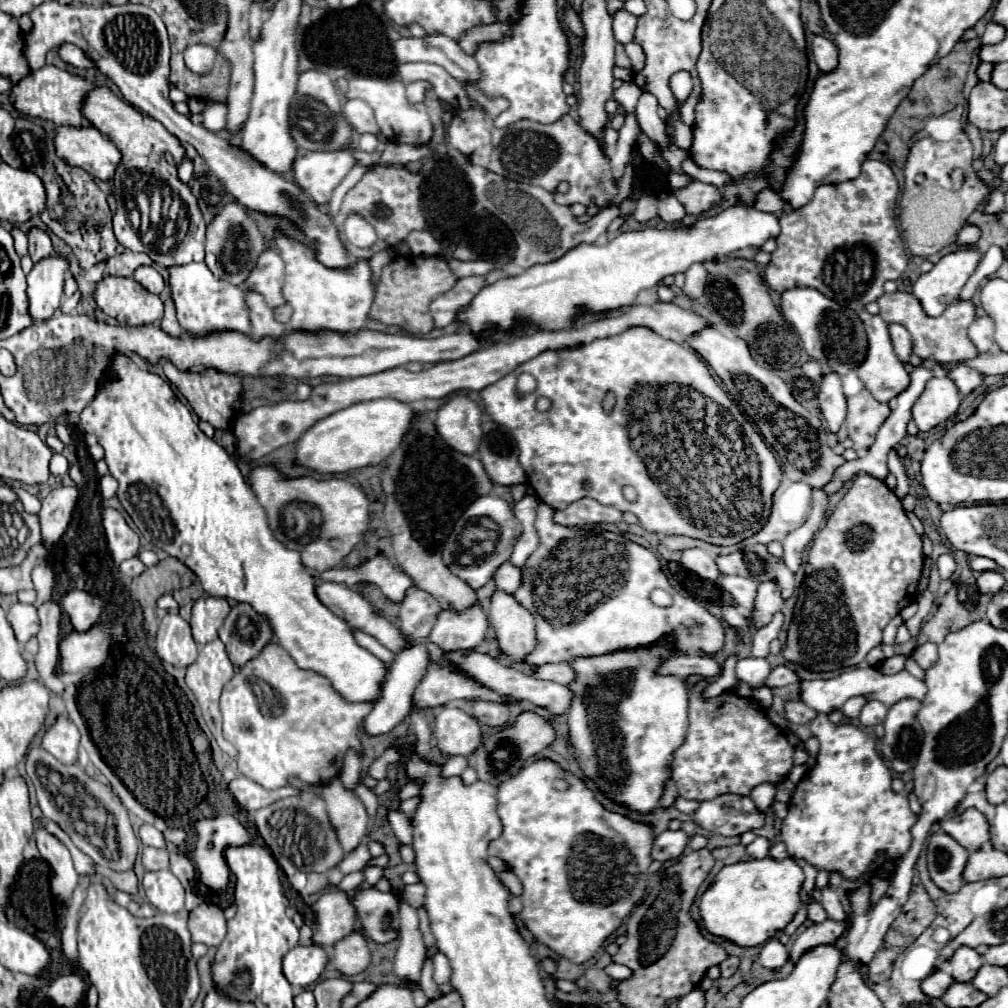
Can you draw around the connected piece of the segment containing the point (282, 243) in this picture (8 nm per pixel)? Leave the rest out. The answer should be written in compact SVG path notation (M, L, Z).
M276 234L276 246L280 250L282 260L286 262L284 300L292 306L294 314L288 322L288 332L304 330L304 332L338 332L352 334L358 330L388 329L382 323L368 319L374 286L370 282L370 266L368 260L356 260L356 266L350 270L328 270L316 262L314 246L306 246L300 242L292 242L282 234Z

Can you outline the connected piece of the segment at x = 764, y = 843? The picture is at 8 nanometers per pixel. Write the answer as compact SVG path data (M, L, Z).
M758 836L746 850L752 858L766 858L768 856L768 848L770 848L770 840L764 836Z

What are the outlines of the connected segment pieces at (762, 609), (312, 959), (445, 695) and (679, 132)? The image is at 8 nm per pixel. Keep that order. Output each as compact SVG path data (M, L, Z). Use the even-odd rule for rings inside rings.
M774 578L764 580L758 586L758 596L756 596L756 602L754 602L756 610L752 612L750 620L756 624L756 628L760 628L760 626L764 626L772 620L774 612L782 610L782 604L784 604L784 600L780 596L778 582Z
M296 946L284 956L284 976L296 988L308 988L324 972L328 956L322 946Z
M430 664L428 674L422 678L420 686L414 692L414 708L416 710L428 710L438 706L450 706L460 700L494 700L494 702L506 702L512 698L498 696L496 692L478 686L470 678L466 678L460 672L450 670L450 666L442 664Z
M670 114L670 116L666 118L666 124L672 124L672 126L674 126L674 130L676 130L676 134L674 134L676 144L678 144L680 148L688 150L690 144L692 144L692 130L690 130L690 126L684 126L684 124L678 120L676 114Z

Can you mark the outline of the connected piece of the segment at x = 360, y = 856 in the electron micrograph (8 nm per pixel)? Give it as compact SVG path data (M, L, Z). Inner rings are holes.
M362 842L356 850L352 850L348 856L344 856L344 860L338 864L338 868L340 868L344 874L358 872L358 870L362 870L362 868L368 864L370 858L372 858L372 854L370 854L368 846Z

